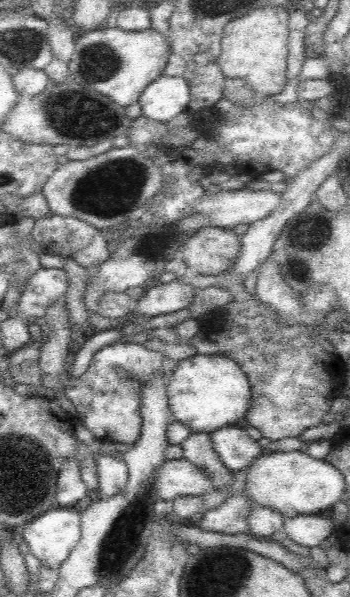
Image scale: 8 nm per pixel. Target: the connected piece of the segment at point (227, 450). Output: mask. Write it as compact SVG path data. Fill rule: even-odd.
M221 427L211 433L211 440L216 453L232 472L250 465L262 450L258 440L250 438L240 427Z

